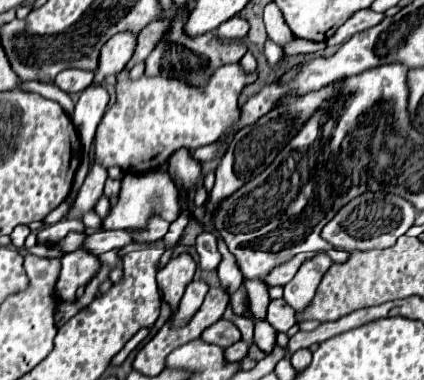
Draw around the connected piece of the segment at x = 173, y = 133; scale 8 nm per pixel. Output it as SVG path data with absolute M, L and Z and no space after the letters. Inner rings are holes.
M238 63L222 65L204 87L192 87L178 79L146 75L132 81L128 73L118 73L116 105L106 111L96 131L96 159L106 169L116 165L124 173L144 173L164 165L170 155L182 147L196 149L210 145L238 119L238 97L242 89L256 79L258 71L246 73ZM158 155L160 163L150 163Z

